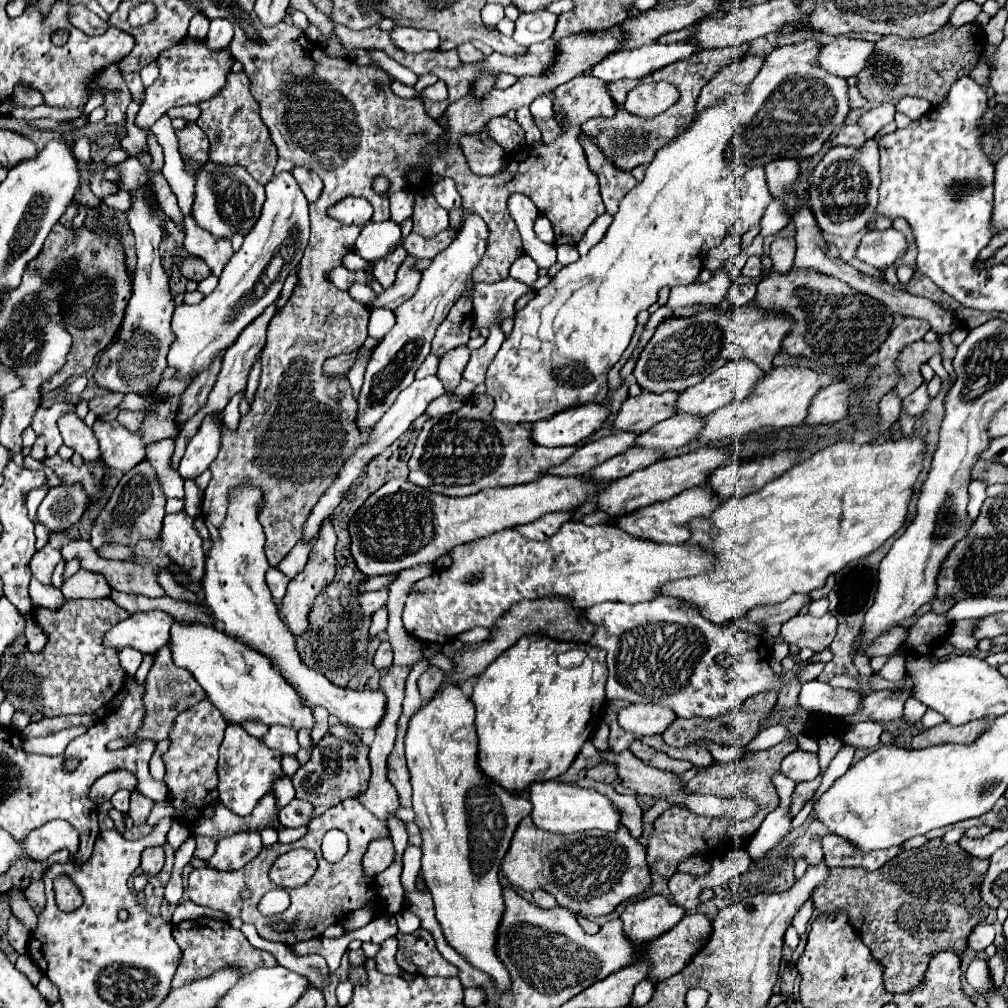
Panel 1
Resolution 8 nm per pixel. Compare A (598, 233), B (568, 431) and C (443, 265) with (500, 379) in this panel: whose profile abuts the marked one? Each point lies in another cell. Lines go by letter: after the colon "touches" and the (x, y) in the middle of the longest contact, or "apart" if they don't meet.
A: touches (601, 238)
B: touches (568, 409)
C: apart

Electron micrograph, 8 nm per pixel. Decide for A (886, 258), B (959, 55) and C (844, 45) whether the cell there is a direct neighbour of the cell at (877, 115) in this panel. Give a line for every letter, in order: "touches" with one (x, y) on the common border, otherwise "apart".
A: apart
B: touches (884, 102)
C: apart

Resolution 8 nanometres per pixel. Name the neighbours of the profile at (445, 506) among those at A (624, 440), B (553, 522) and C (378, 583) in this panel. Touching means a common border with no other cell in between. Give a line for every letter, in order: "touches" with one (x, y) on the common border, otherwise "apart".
A: touches (566, 475)
B: touches (542, 516)
C: touches (383, 574)

